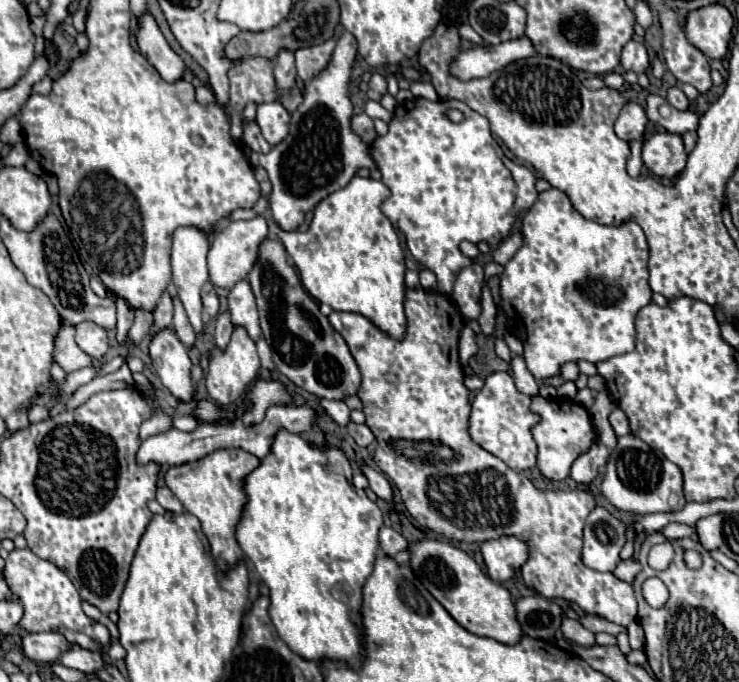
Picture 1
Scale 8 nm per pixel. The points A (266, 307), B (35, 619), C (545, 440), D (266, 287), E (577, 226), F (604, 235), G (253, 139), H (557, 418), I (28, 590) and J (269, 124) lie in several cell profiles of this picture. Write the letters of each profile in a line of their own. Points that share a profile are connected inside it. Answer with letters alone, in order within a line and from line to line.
A D
B I
C H
E F
G
J

